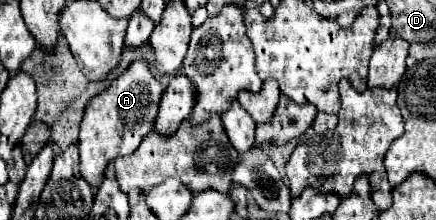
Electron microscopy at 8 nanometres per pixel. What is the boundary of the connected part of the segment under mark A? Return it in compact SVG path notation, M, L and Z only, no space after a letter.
M138 59L104 93L100 93L88 103L80 125L78 141L82 179L86 179L92 187L98 187L98 183L102 183L104 179L110 161L122 155L132 155L138 149L142 139L154 127L162 91L164 87L154 79L148 63L144 59Z

